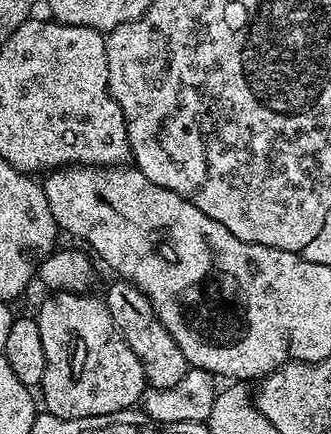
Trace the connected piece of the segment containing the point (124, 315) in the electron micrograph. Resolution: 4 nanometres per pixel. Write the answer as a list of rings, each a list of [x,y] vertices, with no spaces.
[[[114,282],[104,293],[106,309],[112,314],[112,322],[116,330],[120,330],[122,340],[128,342],[132,354],[140,358],[140,366],[144,366],[146,383],[150,388],[171,388],[184,378],[187,362],[184,354],[180,354],[180,346],[172,342],[172,334],[164,330],[160,318],[154,312],[152,302],[148,302],[146,295],[134,284],[129,282]]]

